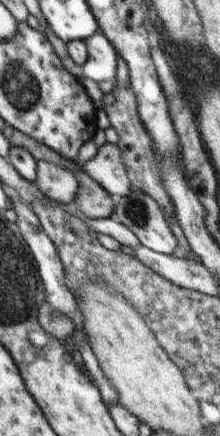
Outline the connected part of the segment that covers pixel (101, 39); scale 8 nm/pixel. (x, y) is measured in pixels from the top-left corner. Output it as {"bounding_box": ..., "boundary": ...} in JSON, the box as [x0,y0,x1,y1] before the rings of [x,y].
{"bounding_box":[82,32,117,82],"boundary":[[[98,32],[84,40],[88,50],[87,60],[82,64],[84,76],[98,82],[114,80],[117,70],[117,53],[111,42]]]}

